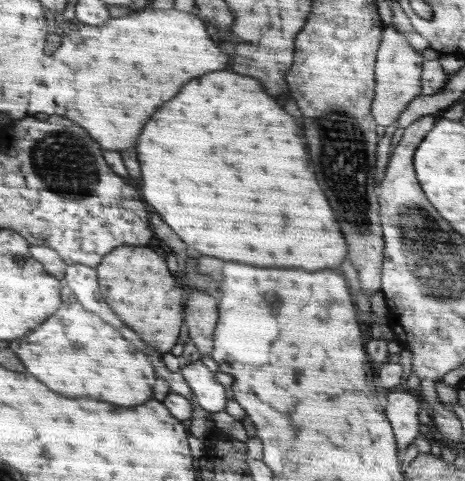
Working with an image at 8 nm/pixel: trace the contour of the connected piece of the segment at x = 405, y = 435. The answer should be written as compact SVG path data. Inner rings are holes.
M417 390L392 391L386 398L386 412L388 420L392 420L396 444L404 450L419 436L421 424L418 419L418 407L423 403Z

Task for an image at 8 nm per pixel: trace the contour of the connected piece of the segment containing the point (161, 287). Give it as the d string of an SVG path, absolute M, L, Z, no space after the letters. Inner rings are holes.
M120 247L106 257L98 270L102 280L102 292L106 300L112 304L112 308L124 318L124 322L132 326L136 332L140 332L147 344L152 344L160 352L170 352L180 341L180 330L184 324L184 290L182 284L176 282L176 278L170 274L166 258L152 248L134 250L134 248Z

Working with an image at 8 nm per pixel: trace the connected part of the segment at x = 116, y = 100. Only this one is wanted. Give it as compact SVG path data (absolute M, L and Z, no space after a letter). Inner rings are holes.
M142 9L124 18L112 18L106 26L80 22L79 29L68 34L62 48L44 62L44 72L36 78L32 88L32 114L46 112L66 116L84 126L92 138L108 150L132 148L138 144L142 128L160 106L176 98L190 80L214 70L224 70L228 64L228 54L214 42L208 24L192 12Z

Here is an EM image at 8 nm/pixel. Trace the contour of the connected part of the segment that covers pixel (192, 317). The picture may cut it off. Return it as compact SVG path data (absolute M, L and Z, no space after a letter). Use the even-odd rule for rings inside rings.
M196 290L188 306L191 339L203 355L214 356L214 332L220 320L218 300L212 294Z

